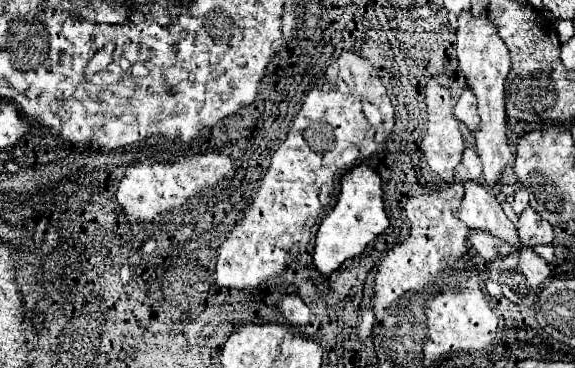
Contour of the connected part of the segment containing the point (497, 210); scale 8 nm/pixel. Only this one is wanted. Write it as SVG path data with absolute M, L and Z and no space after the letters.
M467 180L465 198L457 210L457 216L471 228L493 234L495 238L521 248L521 240L513 222L505 216L503 208L495 200L493 192L487 192L483 186Z

